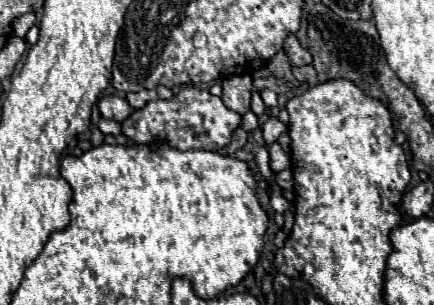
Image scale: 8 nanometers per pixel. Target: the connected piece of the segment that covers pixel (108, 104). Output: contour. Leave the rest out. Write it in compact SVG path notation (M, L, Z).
M107 96L99 102L99 110L103 118L115 120L115 122L123 122L125 118L129 118L131 114L131 106L127 104L127 100L117 98L117 96Z

